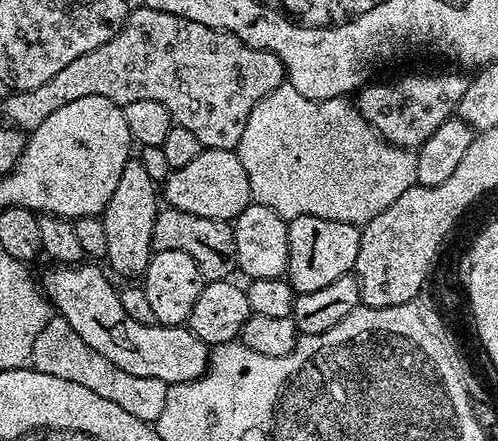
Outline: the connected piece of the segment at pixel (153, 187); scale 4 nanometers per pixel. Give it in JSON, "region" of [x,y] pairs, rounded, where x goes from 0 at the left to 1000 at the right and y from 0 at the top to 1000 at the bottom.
{"region":[[[261,356],[259,370],[239,397],[239,417],[223,435],[223,454],[207,478],[207,519],[215,526],[215,603],[221,615],[245,621],[251,635],[289,624],[307,583],[307,519],[319,474],[319,422],[303,408],[295,381],[287,381],[281,356]]]}

